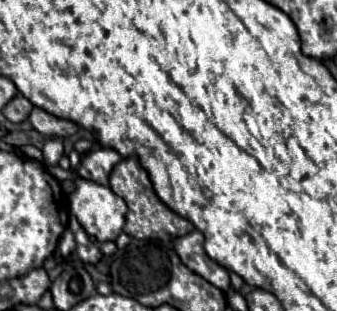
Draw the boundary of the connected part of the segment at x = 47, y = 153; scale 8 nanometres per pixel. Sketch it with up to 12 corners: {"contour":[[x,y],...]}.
{"contour":[[49,139],[41,151],[45,165],[55,167],[63,155],[63,143]]}

